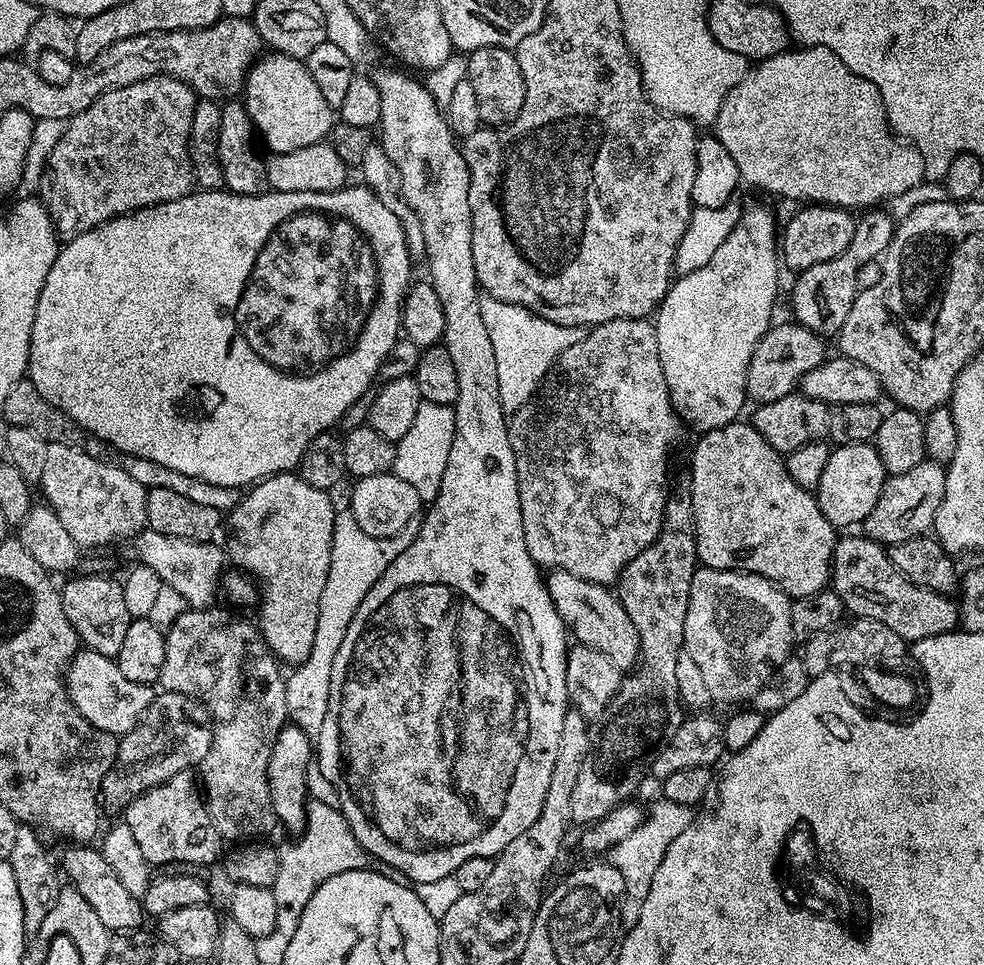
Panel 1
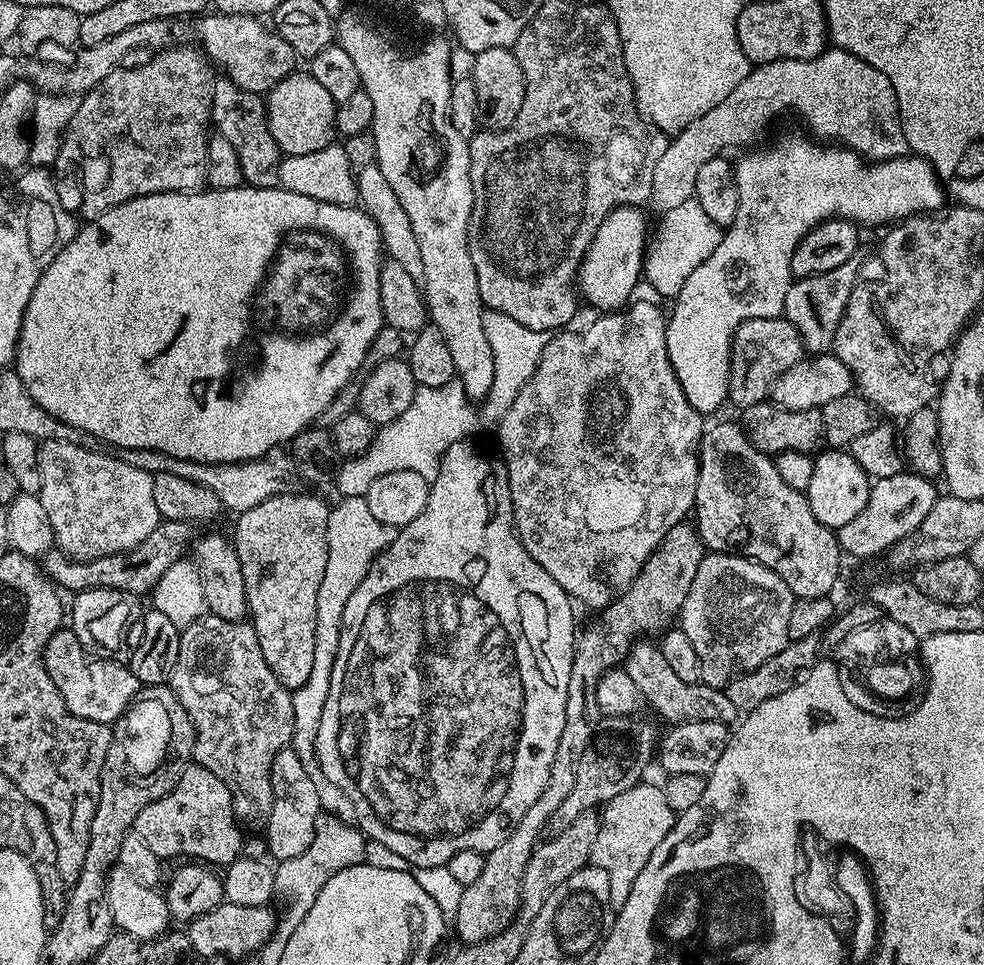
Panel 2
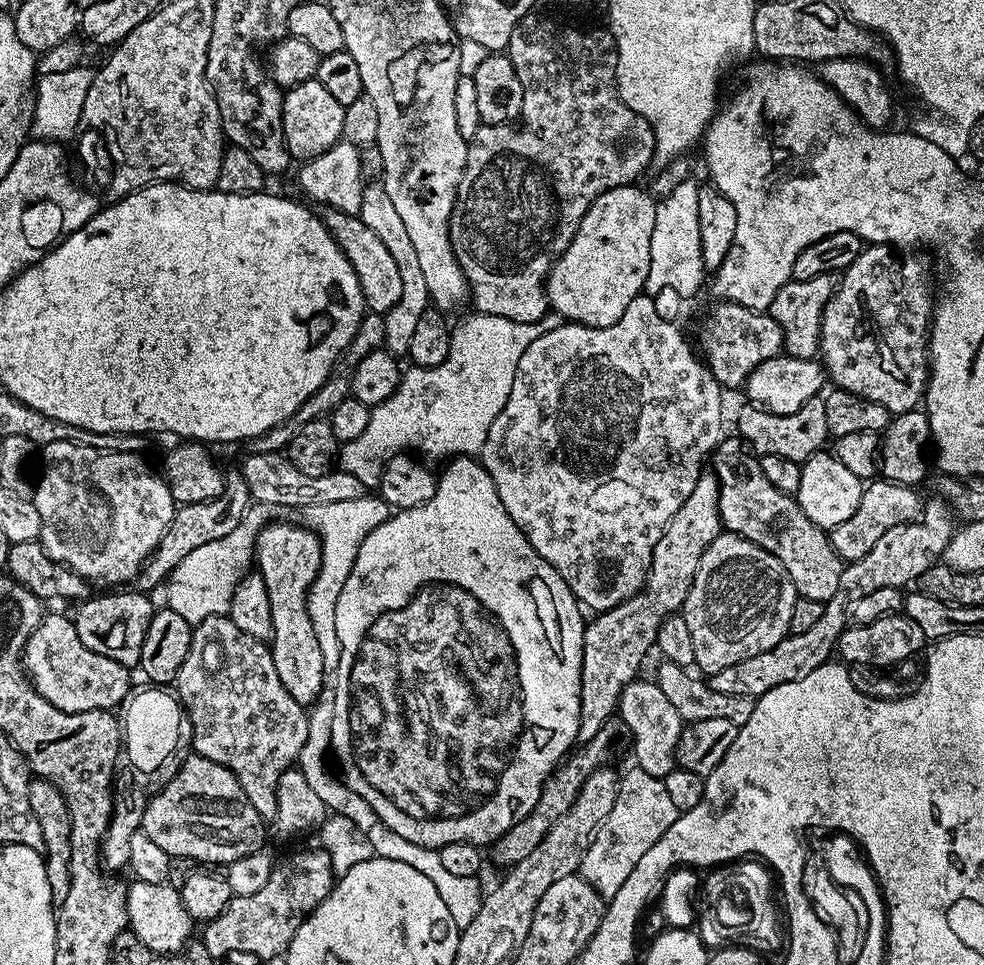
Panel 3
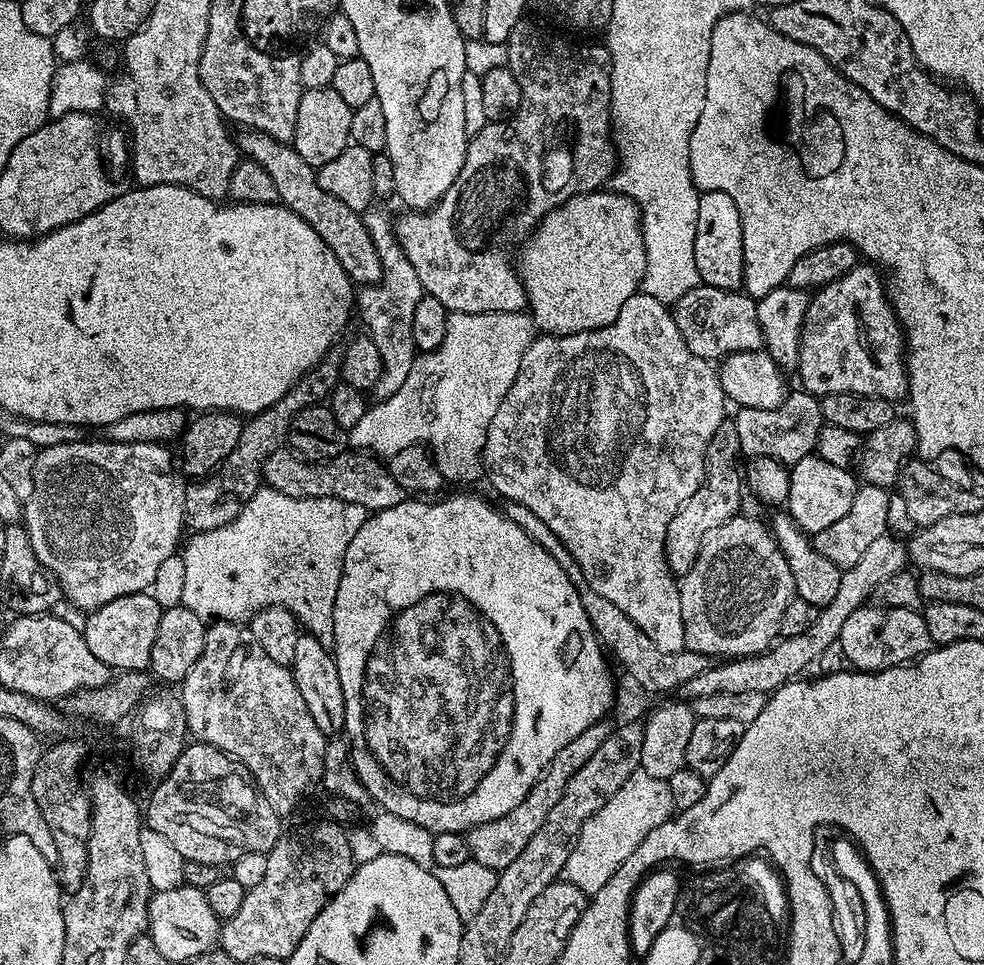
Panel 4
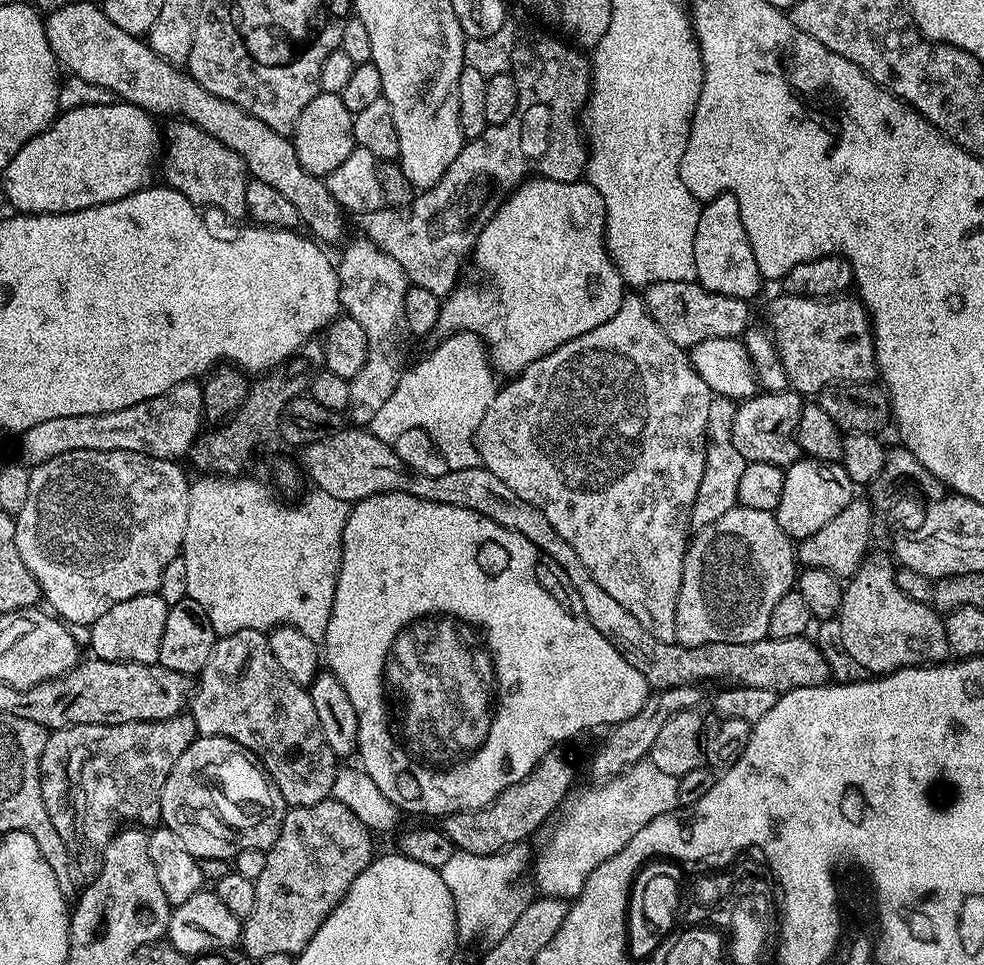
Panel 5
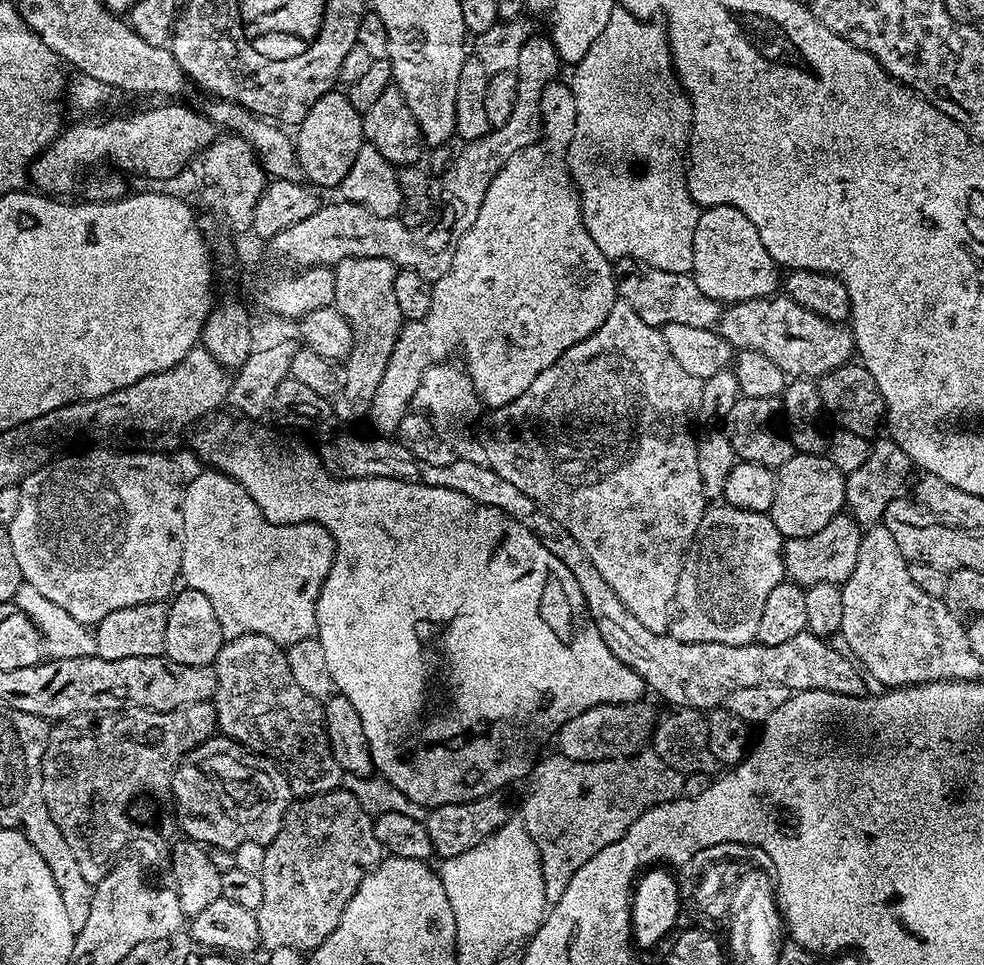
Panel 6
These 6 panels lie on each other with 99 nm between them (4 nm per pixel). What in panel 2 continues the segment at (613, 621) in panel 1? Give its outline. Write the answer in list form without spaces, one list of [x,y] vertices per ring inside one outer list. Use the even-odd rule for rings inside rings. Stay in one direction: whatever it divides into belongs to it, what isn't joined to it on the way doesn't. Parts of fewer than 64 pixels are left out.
[[[652,642],[633,643],[631,650],[622,665],[634,686],[638,686],[643,703],[648,704],[661,716],[668,720],[669,725],[682,722],[722,722],[729,726],[735,725],[738,713],[734,702],[730,702],[727,691],[723,688],[712,688],[709,684],[682,682],[674,670],[670,670],[670,662],[662,654],[662,650]]]

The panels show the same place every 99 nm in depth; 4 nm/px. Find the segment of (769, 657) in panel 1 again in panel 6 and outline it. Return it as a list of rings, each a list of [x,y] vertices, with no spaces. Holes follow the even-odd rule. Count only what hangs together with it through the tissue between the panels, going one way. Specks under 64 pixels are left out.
[[[720,502],[705,511],[692,545],[684,553],[684,565],[678,578],[676,599],[670,612],[668,632],[682,642],[722,642],[742,646],[756,640],[758,622],[766,607],[770,590],[785,579],[784,542],[778,526],[767,512],[751,512]]]

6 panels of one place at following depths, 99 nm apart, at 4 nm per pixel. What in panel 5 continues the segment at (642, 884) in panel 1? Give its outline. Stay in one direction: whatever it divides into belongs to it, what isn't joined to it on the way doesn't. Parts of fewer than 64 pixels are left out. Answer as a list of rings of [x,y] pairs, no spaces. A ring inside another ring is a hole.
[[[650,762],[629,764],[619,776],[611,777],[595,786],[597,788],[582,793],[572,805],[569,803],[568,813],[560,821],[555,821],[556,829],[553,830],[548,845],[541,850],[540,861],[536,864],[536,884],[540,887],[540,896],[549,896],[565,902],[575,900],[582,886],[586,886],[586,878],[590,878],[590,874],[594,874],[594,870],[598,870],[602,862],[614,858],[614,854],[618,854],[618,850],[622,850],[622,846],[626,846],[626,842],[630,842],[630,838],[634,838],[634,834],[638,834],[638,830],[642,830],[646,822],[654,822],[654,818],[677,807],[677,777],[658,770],[658,766]]]

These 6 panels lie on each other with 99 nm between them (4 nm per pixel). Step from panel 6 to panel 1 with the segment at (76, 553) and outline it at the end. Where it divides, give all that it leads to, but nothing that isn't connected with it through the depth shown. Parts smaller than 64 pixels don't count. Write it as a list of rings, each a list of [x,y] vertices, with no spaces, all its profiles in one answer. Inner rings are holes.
[[[74,444],[48,445],[38,488],[44,491],[43,499],[66,526],[67,533],[84,550],[100,550],[103,544],[112,544],[115,540],[131,541],[144,531],[148,522],[146,489],[117,464],[102,462]]]

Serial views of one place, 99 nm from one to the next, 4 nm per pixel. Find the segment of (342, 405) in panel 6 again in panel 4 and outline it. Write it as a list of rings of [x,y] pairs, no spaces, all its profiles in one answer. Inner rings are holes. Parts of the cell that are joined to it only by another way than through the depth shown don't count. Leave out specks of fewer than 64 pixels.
[[[369,210],[363,213],[364,225],[370,234],[370,242],[378,250],[378,258],[384,267],[384,273],[380,283],[375,286],[364,286],[359,289],[360,308],[358,304],[358,316],[364,319],[367,335],[372,337],[374,346],[378,346],[378,354],[382,354],[382,366],[384,373],[382,378],[373,386],[371,395],[377,401],[390,398],[394,390],[402,387],[406,377],[410,375],[410,366],[416,359],[416,343],[414,342],[414,309],[418,302],[426,295],[422,282],[418,282],[418,274],[414,274],[414,266],[410,266],[410,258],[402,250],[402,246],[396,240],[393,221],[387,220],[377,210]]]

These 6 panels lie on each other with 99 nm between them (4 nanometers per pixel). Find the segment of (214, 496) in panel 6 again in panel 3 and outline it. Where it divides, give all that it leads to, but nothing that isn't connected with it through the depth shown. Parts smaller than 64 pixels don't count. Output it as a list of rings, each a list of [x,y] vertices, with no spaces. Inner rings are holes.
[[[366,494],[362,498],[350,498],[346,502],[326,502],[312,504],[303,509],[302,520],[315,532],[322,546],[322,562],[308,592],[308,613],[310,622],[314,622],[314,635],[318,637],[318,647],[322,650],[322,662],[325,669],[335,669],[340,660],[340,643],[338,642],[338,626],[334,626],[334,612],[338,606],[338,596],[342,594],[342,586],[346,586],[346,578],[350,578],[350,570],[354,570],[354,558],[358,558],[358,546],[390,515],[388,503],[379,495]],[[264,506],[249,507],[238,522],[238,526],[234,526],[234,530],[226,534],[226,538],[206,542],[206,546],[198,546],[198,550],[186,554],[186,558],[178,562],[178,566],[166,581],[167,608],[174,610],[174,614],[182,614],[182,618],[186,618],[186,622],[193,626],[201,624],[211,616],[225,615],[232,601],[234,590],[253,567],[256,536],[261,528],[269,523],[268,512],[269,509]]]

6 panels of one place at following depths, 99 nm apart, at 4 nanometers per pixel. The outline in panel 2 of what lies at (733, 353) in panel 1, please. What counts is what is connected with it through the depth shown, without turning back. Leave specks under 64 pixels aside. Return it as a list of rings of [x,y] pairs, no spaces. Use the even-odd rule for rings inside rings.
[[[807,135],[804,136],[792,136],[789,140],[780,140],[773,148],[757,147],[755,150],[745,151],[741,155],[745,156],[740,161],[738,159],[735,161],[736,185],[738,186],[738,214],[734,218],[734,222],[727,225],[726,231],[721,235],[718,246],[714,250],[714,254],[710,254],[710,258],[706,258],[706,262],[702,262],[702,266],[698,266],[698,270],[694,270],[694,274],[690,274],[690,278],[686,278],[682,290],[674,298],[673,304],[676,305],[672,308],[672,316],[670,312],[666,320],[666,350],[670,354],[670,364],[674,366],[674,374],[682,386],[682,394],[686,394],[686,402],[690,402],[690,406],[694,406],[694,410],[698,410],[701,414],[718,411],[728,400],[728,380],[732,376],[732,338],[735,336],[738,326],[742,326],[742,322],[746,322],[747,320],[753,320],[754,318],[774,318],[783,313],[784,295],[794,279],[792,275],[794,250],[798,246],[800,239],[815,224],[820,224],[824,220],[839,218],[841,220],[851,220],[860,226],[865,226],[864,224],[884,224],[883,226],[888,226],[893,222],[907,220],[909,216],[931,214],[945,207],[944,188],[940,185],[943,184],[941,177],[936,175],[936,172],[930,166],[930,162],[926,162],[924,157],[909,154],[899,156],[893,160],[869,162],[864,157],[858,155],[857,152],[851,152],[848,148],[829,146],[827,143],[817,142]]]

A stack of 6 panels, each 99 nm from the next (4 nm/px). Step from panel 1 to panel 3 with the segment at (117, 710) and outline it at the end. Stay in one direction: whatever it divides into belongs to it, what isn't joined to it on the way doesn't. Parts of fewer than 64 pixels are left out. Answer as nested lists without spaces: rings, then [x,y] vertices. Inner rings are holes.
[[[45,615],[24,646],[22,667],[24,675],[50,706],[70,714],[116,710],[130,695],[129,669],[114,662],[114,658],[106,658],[106,654],[94,654],[78,638],[75,623],[69,617],[67,620],[64,616]]]

